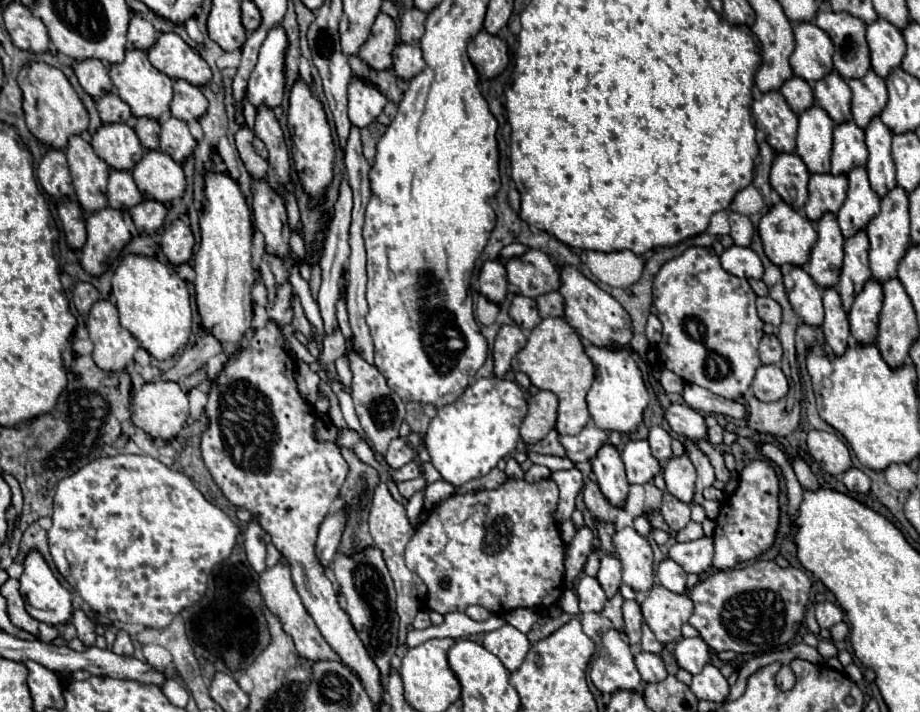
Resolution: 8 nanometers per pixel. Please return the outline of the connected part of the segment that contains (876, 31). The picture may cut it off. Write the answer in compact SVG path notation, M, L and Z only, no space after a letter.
M877 19L867 25L867 41L871 49L871 67L885 79L903 61L903 33L889 21Z

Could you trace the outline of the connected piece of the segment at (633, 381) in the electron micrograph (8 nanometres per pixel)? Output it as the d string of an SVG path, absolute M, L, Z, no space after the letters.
M585 347L585 351L595 365L595 381L591 385L591 391L587 393L587 405L595 425L603 431L617 431L621 435L635 433L637 425L643 419L643 411L649 405L649 393L631 351L613 351L603 347Z

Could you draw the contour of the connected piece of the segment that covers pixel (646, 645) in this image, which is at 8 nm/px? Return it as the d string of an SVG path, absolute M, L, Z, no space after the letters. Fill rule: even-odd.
M643 625L643 639L641 639L641 647L647 651L647 653L655 653L655 655L663 655L663 645L655 639L655 635L653 635L653 631L647 627L647 625Z

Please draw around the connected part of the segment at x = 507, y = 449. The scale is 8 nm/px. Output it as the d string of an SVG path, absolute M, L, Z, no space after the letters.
M487 377L473 381L459 399L439 409L429 423L425 445L431 455L431 463L441 477L455 487L473 477L481 477L497 467L499 459L507 457L519 441L519 425L527 415L527 401L521 387L515 381Z

